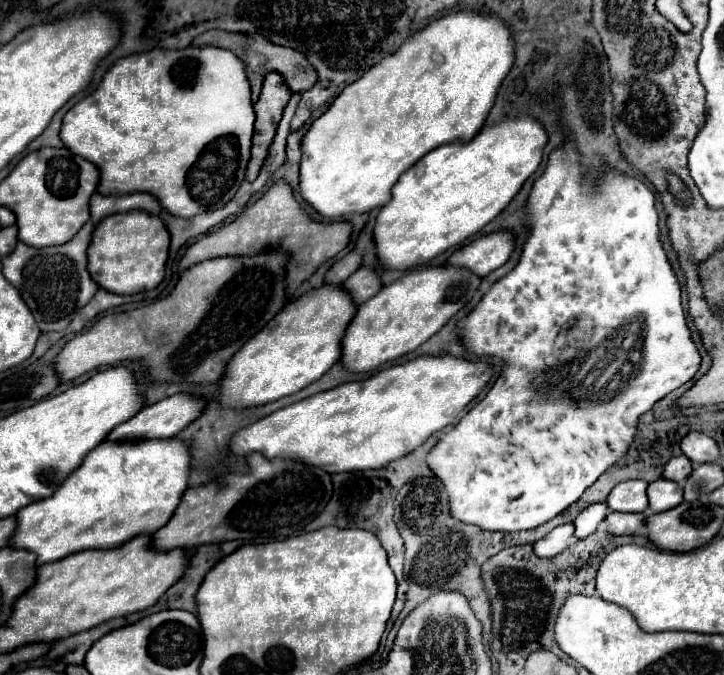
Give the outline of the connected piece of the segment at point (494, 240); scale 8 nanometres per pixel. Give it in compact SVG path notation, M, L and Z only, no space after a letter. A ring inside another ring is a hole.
M495 230L455 250L447 264L463 264L463 268L471 268L473 272L479 272L479 276L487 276L489 272L503 266L513 250L515 250L513 232Z

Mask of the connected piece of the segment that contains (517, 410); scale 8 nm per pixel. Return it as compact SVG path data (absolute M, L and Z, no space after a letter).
M569 140L565 146L557 148L549 156L547 170L541 178L535 180L525 212L527 212L527 222L531 226L531 234L523 246L519 264L511 274L495 282L491 290L483 296L481 304L461 322L463 344L477 356L483 354L501 356L505 360L505 368L501 376L495 380L493 388L487 392L487 396L475 408L471 408L461 418L457 428L447 432L427 454L429 468L443 480L447 494L451 494L451 514L465 524L475 524L483 530L501 530L501 532L535 528L555 518L573 502L577 502L579 496L585 492L585 488L589 488L611 464L615 464L627 452L637 430L637 418L643 412L651 410L657 400L661 400L687 380L691 380L701 364L701 356L685 324L679 280L671 270L671 264L659 242L659 228L657 228L659 218L655 210L655 196L643 182L615 172L607 172L605 176L591 180L587 168L579 164L579 152L575 150L575 144Z

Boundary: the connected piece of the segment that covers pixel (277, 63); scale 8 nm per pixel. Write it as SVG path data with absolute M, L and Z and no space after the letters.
M211 30L211 32L203 32L203 36L197 36L191 42L191 46L217 46L217 48L227 48L239 60L243 60L245 72L247 72L247 78L249 78L249 84L251 84L251 102L257 100L259 90L261 90L261 84L263 84L263 78L269 72L279 72L285 78L289 90L293 90L293 92L307 90L317 80L315 68L311 68L311 64L307 64L307 58L303 54L299 54L299 52L295 52L291 48L285 48L285 46L277 46L277 44L269 42L267 38L263 38L261 34L233 34L233 32Z

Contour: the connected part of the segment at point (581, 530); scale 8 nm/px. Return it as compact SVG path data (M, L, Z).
M597 502L597 504L587 506L587 510L583 510L573 522L575 524L575 536L577 538L591 536L597 530L597 526L605 520L607 514L609 514L609 508L605 502Z

